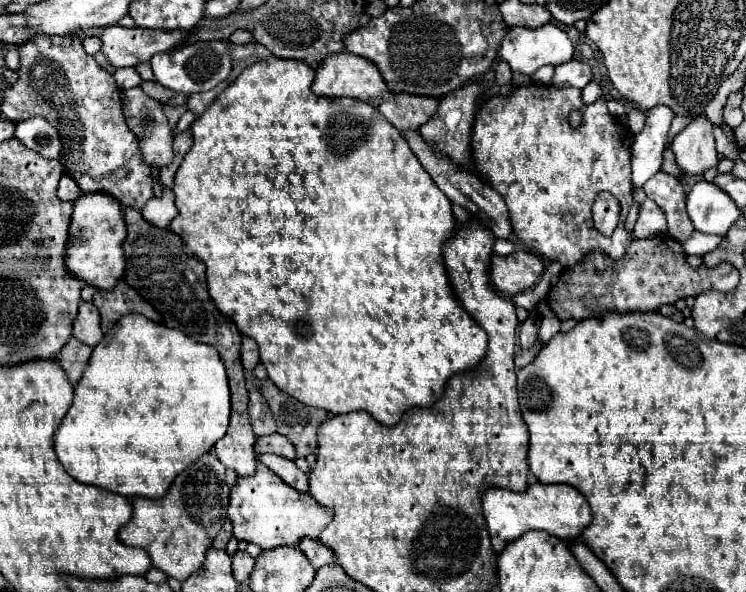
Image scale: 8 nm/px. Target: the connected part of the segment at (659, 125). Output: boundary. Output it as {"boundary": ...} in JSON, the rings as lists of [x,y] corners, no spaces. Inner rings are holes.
{"boundary":[[[663,105],[647,111],[647,123],[643,131],[635,135],[635,141],[631,145],[631,183],[635,189],[643,187],[649,177],[661,171],[671,119],[673,111]]]}

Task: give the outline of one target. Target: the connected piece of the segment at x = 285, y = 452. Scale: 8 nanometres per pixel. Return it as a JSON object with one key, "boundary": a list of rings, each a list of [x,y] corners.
{"boundary":[[[273,433],[271,437],[259,437],[255,443],[255,453],[275,453],[291,461],[297,459],[297,453],[291,441],[279,433]]]}

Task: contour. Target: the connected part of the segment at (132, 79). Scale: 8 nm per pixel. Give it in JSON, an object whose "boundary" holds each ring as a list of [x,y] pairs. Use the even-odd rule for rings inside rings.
{"boundary":[[[115,69],[113,73],[119,89],[129,89],[129,87],[137,87],[141,83],[141,77],[135,69]]]}

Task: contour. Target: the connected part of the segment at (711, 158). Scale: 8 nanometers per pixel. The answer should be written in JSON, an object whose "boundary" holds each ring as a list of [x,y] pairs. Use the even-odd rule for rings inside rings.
{"boundary":[[[707,117],[693,119],[671,143],[677,167],[683,175],[701,175],[703,171],[717,167],[715,139]]]}

